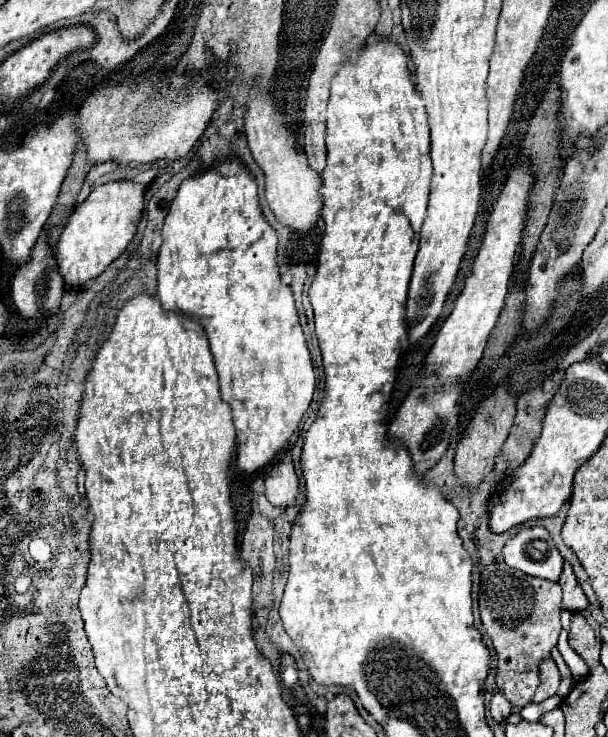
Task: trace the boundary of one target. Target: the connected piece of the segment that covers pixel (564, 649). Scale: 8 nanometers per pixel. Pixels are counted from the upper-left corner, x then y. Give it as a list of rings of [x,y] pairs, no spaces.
[[[566,630],[560,632],[558,648],[560,648],[560,654],[562,654],[564,662],[568,664],[570,672],[572,672],[572,678],[574,678],[574,680],[584,680],[586,674],[588,674],[588,666],[586,666],[586,662],[584,662],[580,656],[572,656],[574,652],[572,652],[570,646],[568,646],[568,632],[566,632]]]

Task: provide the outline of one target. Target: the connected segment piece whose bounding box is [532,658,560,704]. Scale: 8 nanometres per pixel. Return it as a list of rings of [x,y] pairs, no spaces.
[[[552,658],[542,660],[542,664],[538,666],[538,672],[540,672],[540,688],[538,688],[538,692],[534,694],[534,700],[532,700],[536,704],[554,696],[556,690],[558,690],[558,684],[560,684],[560,672],[558,672],[556,662]]]

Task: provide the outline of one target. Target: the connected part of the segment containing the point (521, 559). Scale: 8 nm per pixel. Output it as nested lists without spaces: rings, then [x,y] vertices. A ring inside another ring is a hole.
[[[544,526],[522,528],[502,548],[504,562],[510,568],[522,570],[528,576],[546,578],[556,582],[562,572],[562,556],[556,550],[548,530]]]

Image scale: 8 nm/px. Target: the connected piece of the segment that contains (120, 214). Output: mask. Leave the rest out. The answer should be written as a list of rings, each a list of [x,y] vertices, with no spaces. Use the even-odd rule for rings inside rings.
[[[134,180],[106,182],[90,192],[90,196],[72,212],[56,246],[56,260],[66,284],[82,286],[100,276],[130,244],[136,234],[144,210],[146,186]]]

